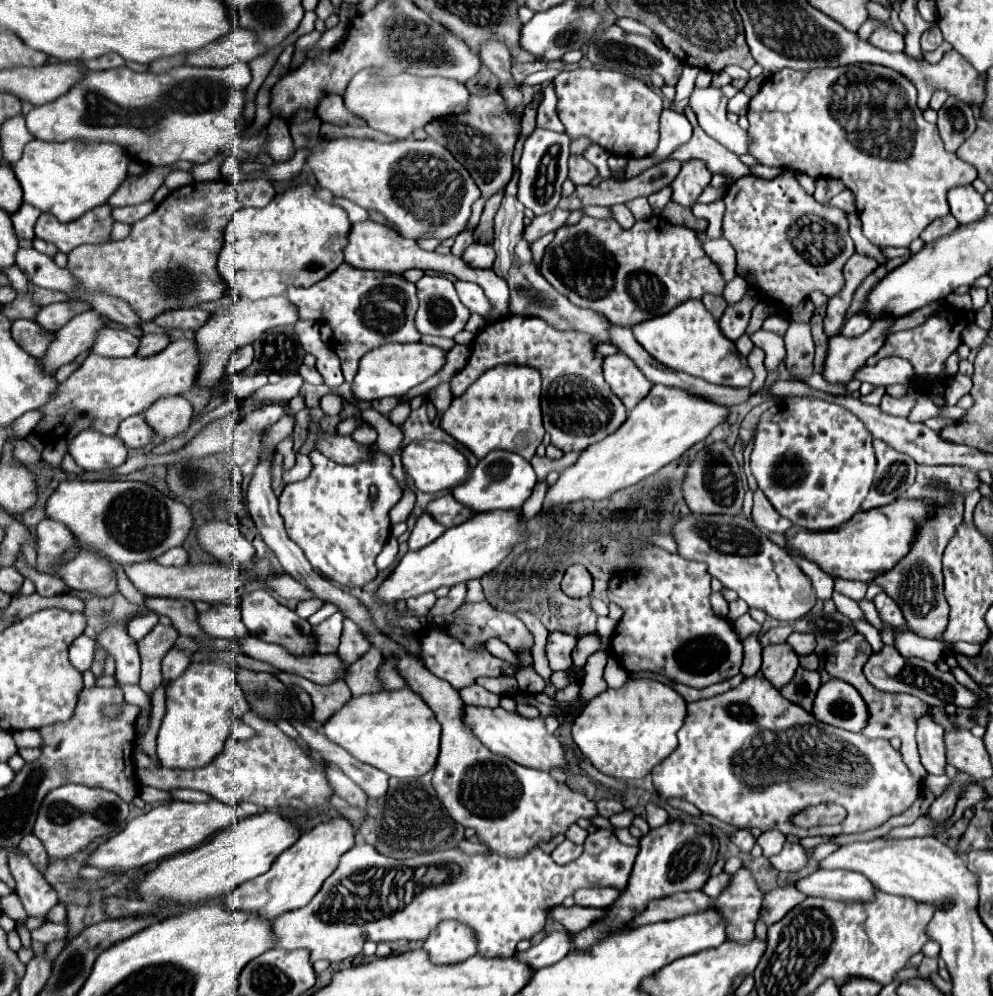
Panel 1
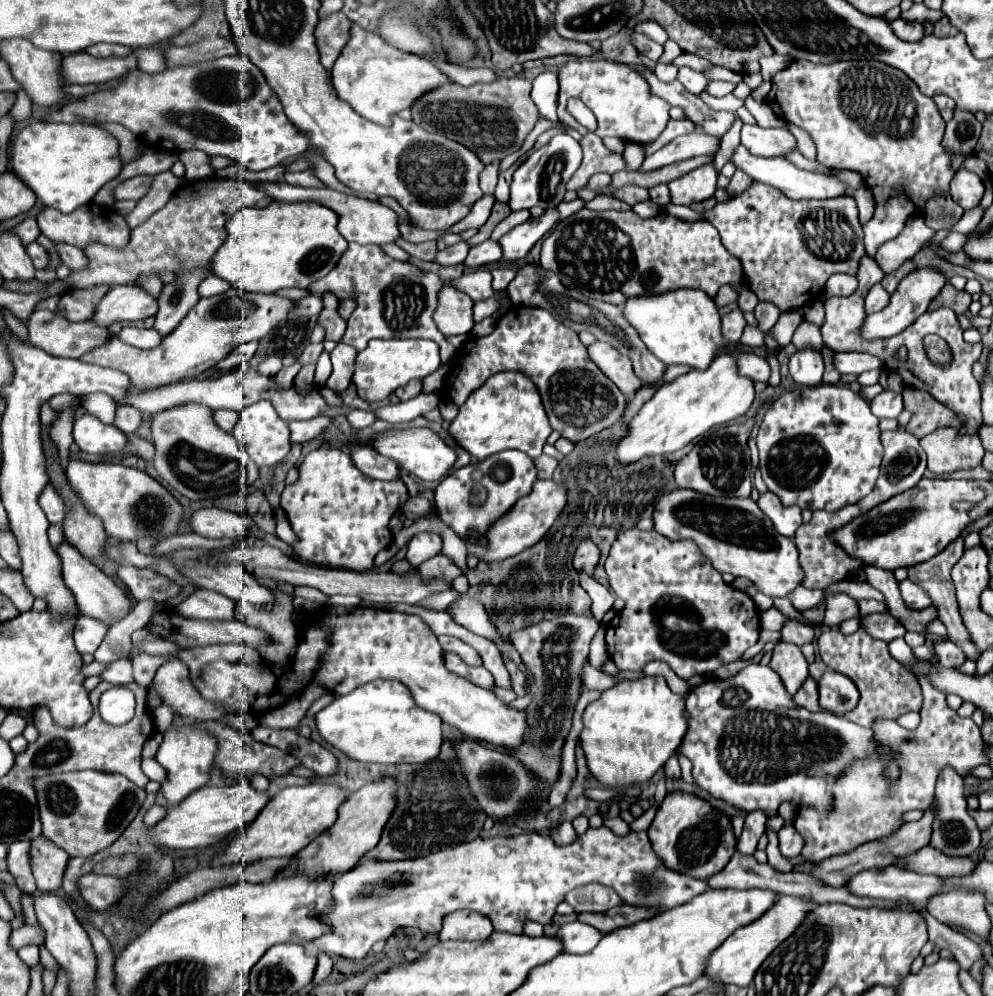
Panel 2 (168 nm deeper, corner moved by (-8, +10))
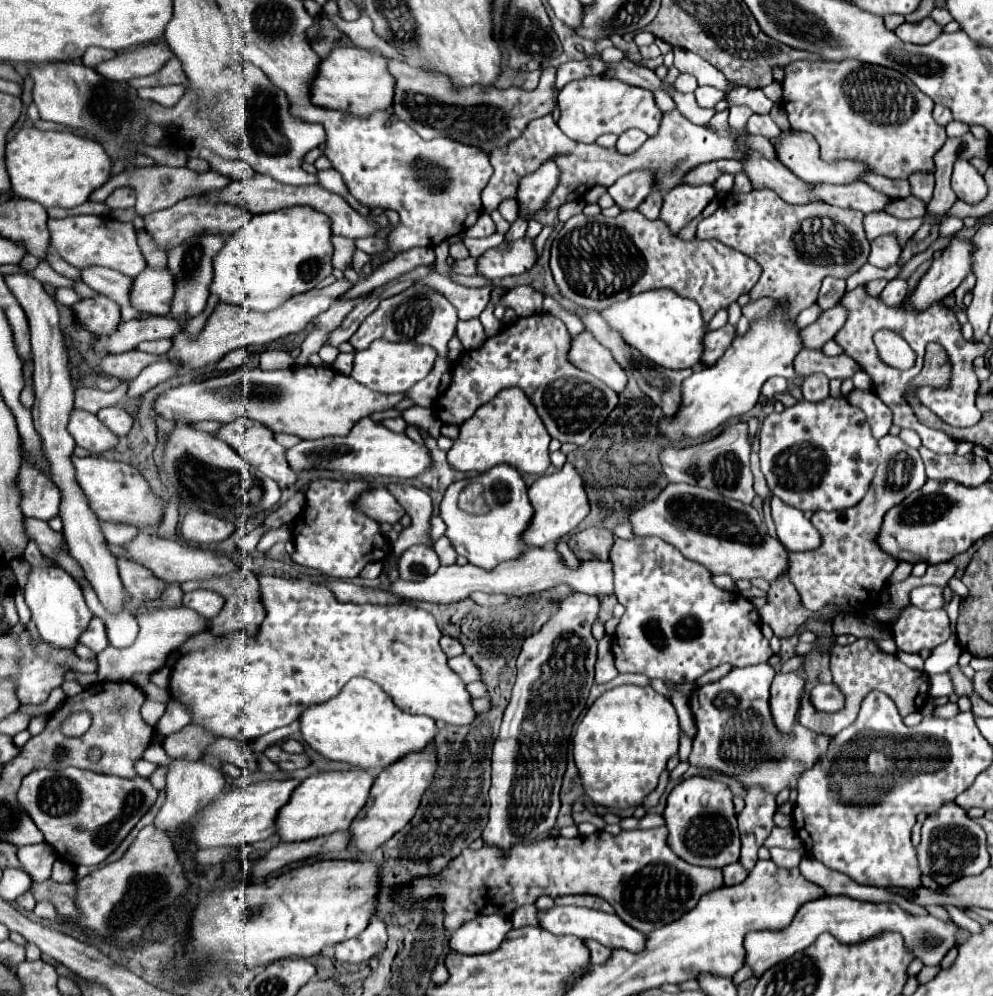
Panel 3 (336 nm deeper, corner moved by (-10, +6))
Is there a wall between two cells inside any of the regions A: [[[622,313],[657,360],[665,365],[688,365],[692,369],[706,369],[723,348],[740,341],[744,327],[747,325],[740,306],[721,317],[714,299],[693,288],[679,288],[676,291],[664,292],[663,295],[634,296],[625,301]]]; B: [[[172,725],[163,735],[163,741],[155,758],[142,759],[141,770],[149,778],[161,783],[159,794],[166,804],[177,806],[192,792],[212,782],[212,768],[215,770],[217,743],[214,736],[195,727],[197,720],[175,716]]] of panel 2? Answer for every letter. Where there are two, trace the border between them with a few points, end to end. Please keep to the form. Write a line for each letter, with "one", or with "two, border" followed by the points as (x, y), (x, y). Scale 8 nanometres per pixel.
A: two, border (721, 317), (721, 335), (731, 343)
B: two, border (154, 759), (166, 773), (163, 783)

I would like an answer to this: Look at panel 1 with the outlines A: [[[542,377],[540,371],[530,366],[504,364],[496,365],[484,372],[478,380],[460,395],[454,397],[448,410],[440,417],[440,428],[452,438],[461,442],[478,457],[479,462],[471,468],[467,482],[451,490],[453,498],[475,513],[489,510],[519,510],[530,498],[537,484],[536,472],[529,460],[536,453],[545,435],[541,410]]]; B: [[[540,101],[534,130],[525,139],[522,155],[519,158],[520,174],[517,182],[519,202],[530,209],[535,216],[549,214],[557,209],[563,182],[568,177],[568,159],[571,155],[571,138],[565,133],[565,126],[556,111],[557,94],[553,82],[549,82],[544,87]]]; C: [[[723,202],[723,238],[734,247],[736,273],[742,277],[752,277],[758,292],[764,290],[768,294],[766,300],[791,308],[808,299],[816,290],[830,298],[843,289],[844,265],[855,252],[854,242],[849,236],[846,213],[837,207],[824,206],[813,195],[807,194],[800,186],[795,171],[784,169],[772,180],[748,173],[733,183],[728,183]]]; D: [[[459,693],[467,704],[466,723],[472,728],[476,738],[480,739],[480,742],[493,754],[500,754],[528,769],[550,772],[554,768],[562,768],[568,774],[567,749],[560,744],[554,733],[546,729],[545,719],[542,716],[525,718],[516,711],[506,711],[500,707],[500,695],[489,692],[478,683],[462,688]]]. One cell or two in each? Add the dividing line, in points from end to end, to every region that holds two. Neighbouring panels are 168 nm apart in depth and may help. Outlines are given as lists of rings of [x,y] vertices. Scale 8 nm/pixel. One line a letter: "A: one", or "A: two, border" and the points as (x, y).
A: two, border (480, 459), (492, 449), (503, 448), (516, 452), (528, 461)
B: two, border (535, 125), (550, 129), (564, 132)
C: one
D: two, border (467, 705), (486, 707), (499, 705)

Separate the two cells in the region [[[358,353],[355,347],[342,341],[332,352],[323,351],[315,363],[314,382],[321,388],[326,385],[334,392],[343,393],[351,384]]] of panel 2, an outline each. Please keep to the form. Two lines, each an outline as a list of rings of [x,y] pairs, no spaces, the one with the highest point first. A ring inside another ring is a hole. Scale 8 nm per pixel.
[[[342,341],[329,353],[333,370],[325,384],[328,388],[337,393],[343,393],[349,387],[358,353],[355,347],[343,344]]]
[[[323,351],[315,363],[314,382],[321,388],[326,384],[329,376],[332,375],[333,366],[331,361],[330,354]]]

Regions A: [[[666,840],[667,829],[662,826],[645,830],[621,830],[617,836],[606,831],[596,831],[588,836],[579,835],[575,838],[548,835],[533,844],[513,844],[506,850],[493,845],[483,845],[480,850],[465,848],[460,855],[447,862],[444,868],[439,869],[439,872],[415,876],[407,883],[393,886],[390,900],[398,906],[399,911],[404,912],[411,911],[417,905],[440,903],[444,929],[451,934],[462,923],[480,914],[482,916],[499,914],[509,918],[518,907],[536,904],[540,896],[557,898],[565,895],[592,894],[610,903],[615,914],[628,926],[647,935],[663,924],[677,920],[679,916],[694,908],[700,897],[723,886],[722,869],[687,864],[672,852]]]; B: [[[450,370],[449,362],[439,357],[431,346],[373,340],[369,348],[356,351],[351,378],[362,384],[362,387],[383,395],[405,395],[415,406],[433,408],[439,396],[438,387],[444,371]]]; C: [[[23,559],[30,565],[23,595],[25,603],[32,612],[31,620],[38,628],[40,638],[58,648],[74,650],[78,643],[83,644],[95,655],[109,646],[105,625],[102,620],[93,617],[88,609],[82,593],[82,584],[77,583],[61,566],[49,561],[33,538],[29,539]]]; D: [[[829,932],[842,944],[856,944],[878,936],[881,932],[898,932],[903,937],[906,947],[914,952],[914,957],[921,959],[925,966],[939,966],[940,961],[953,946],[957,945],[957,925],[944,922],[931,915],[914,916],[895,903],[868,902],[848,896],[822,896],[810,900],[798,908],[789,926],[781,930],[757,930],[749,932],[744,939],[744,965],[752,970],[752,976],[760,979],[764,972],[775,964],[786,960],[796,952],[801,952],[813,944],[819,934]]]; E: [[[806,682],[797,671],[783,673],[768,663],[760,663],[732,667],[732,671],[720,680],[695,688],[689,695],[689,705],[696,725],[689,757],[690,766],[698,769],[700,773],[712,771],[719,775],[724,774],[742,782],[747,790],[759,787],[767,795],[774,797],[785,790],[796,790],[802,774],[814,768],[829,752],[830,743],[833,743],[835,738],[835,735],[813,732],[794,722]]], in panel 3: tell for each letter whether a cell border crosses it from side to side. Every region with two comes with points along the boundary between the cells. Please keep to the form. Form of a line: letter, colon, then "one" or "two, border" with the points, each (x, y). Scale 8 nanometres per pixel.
A: one
B: two, border (439, 357), (429, 373), (403, 393)
C: two, border (93, 617), (77, 637), (79, 642)
D: one
E: two, border (776, 670), (769, 688), (769, 708), (773, 721), (782, 730), (789, 730), (794, 722)

